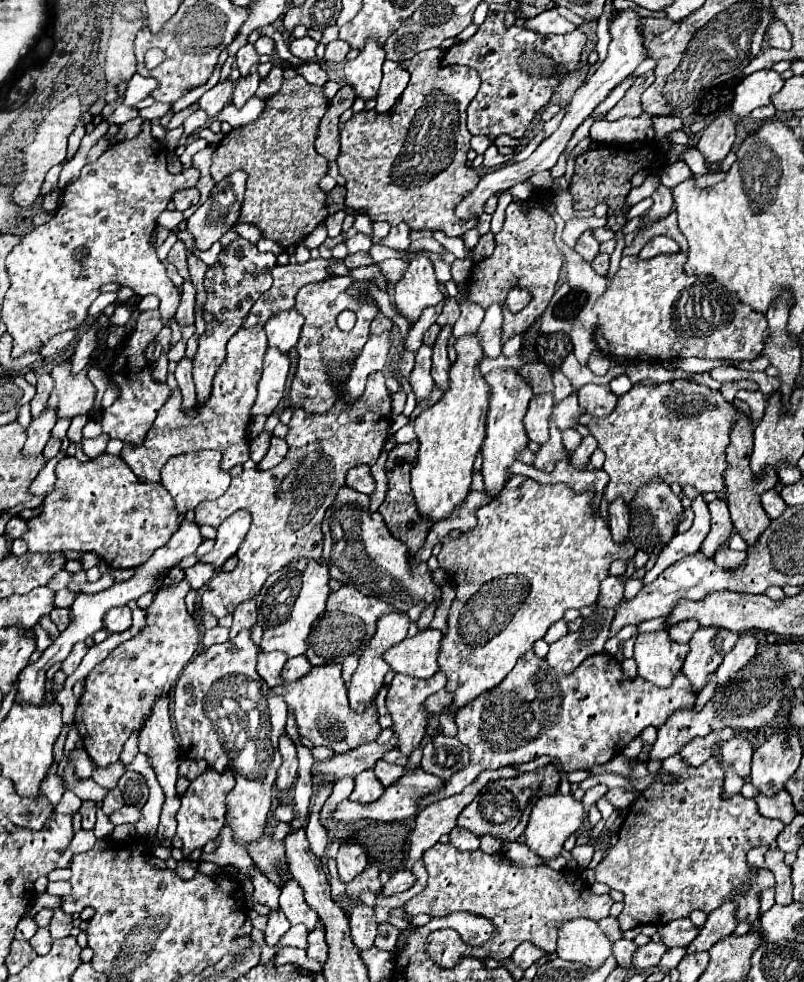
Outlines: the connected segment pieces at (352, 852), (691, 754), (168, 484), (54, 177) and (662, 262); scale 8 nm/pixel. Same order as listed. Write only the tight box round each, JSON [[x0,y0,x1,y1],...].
[[335,842,367,884],[679,728,733,766],[161,450,231,514],[40,160,66,196],[595,252,767,362]]

